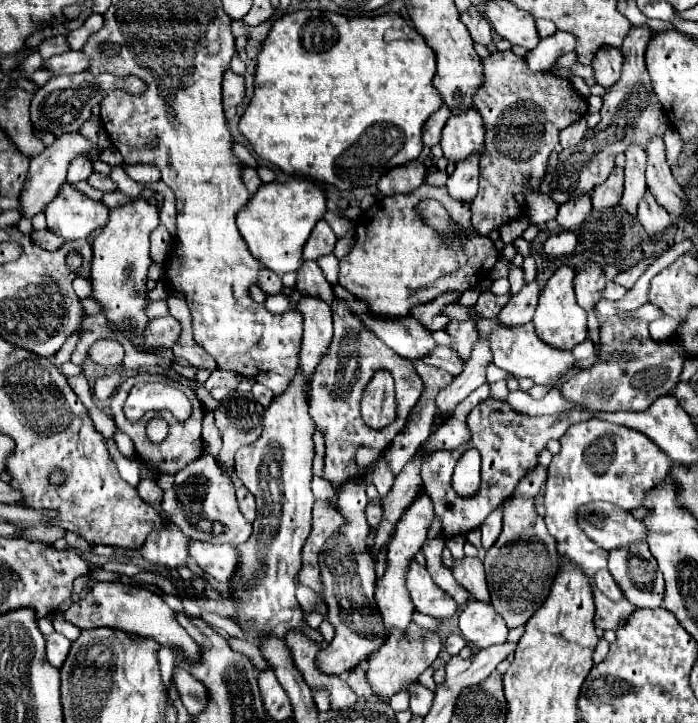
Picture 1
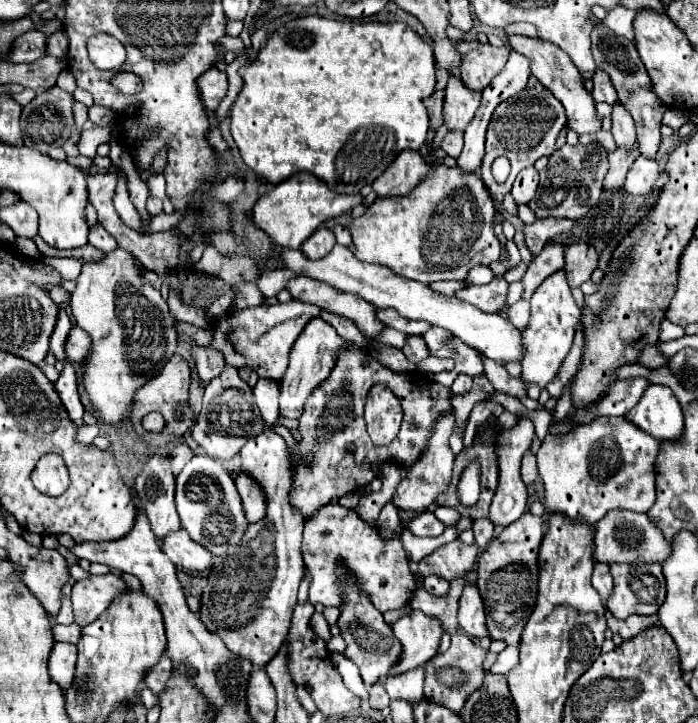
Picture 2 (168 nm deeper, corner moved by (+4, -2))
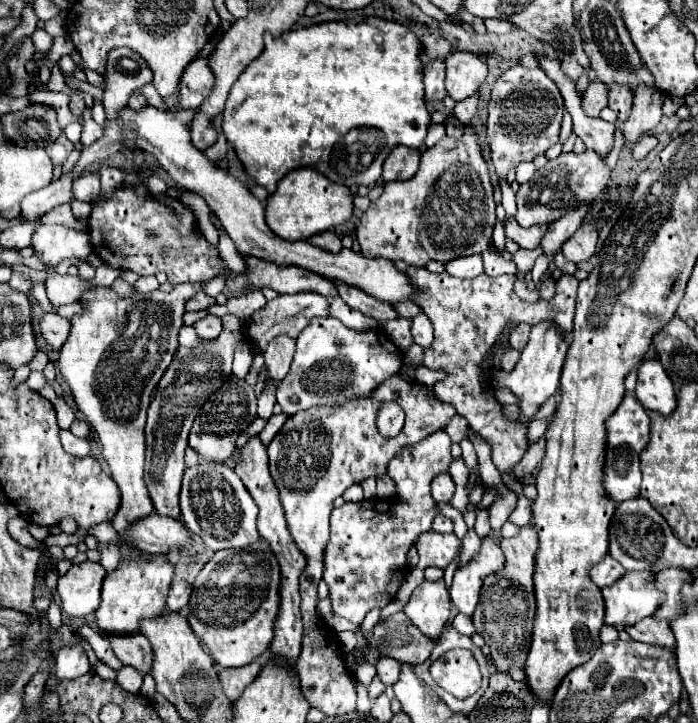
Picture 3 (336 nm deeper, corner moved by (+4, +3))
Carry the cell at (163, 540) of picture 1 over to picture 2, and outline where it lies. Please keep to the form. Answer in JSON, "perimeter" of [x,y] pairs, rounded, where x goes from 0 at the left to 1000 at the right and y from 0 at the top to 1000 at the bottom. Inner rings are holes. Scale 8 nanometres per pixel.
{"perimeter":[[[216,629],[205,651],[193,660],[193,676],[202,690],[202,704],[211,710],[219,737],[234,746],[239,737],[259,732],[251,707],[251,657],[239,629]]]}

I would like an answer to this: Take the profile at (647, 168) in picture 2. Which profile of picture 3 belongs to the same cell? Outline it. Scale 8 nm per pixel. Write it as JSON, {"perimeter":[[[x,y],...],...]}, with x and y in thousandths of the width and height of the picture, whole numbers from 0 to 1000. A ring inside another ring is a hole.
{"perimeter":[[[924,185],[924,188],[910,199],[910,205],[907,205],[907,219],[910,219],[913,224],[921,224],[924,216],[927,216],[938,202],[941,202],[941,191],[933,188],[933,185]]]}

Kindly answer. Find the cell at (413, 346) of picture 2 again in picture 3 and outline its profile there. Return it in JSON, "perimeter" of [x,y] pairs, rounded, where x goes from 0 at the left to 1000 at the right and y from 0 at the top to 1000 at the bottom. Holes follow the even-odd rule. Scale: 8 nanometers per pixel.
{"perimeter":[[[572,440],[572,443],[560,443],[560,445],[549,448],[549,459],[554,459],[554,465],[566,473],[566,479],[574,487],[583,487],[586,479],[592,476],[589,443],[586,440]]]}

